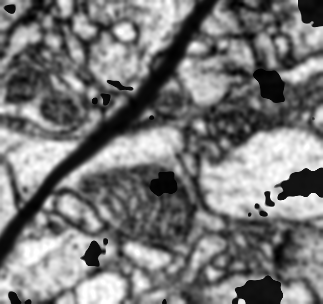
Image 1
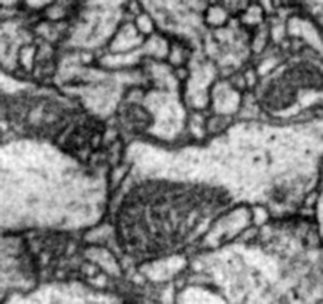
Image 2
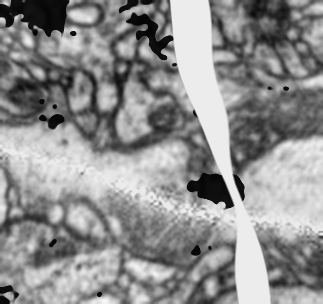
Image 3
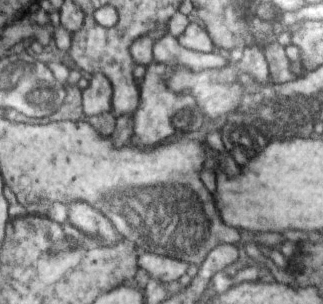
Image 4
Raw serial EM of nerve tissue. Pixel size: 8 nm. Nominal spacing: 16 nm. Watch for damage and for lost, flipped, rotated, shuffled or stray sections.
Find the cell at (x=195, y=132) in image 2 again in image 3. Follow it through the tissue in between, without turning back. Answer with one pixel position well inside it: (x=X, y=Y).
(x=104, y=131)

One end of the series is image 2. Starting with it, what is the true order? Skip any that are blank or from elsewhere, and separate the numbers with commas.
2, 1, 4, 3

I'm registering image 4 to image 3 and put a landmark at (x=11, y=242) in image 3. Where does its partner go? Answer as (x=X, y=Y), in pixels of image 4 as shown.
(x=19, y=238)

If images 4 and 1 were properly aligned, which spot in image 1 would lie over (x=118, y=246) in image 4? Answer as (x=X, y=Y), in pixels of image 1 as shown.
(x=101, y=232)

